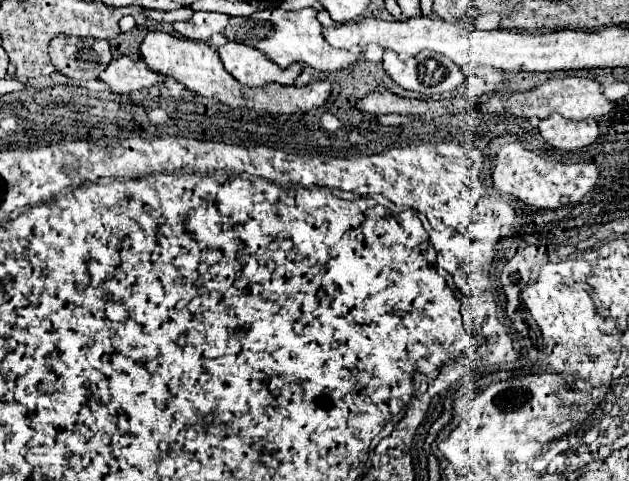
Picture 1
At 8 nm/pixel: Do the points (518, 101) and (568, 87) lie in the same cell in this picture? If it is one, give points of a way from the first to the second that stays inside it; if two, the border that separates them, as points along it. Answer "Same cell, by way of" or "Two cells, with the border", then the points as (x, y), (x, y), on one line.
Same cell, by way of (541, 90)

